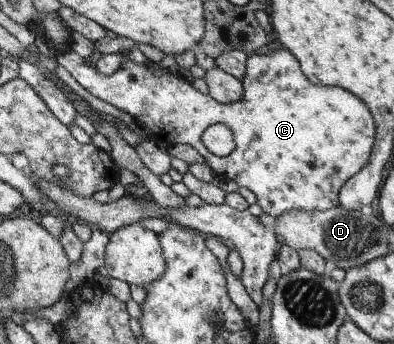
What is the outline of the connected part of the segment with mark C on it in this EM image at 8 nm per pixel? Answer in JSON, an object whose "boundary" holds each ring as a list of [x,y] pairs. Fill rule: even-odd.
{"boundary":[[[286,48],[268,53],[250,54],[246,61],[246,75],[241,83],[244,93],[236,101],[221,103],[210,95],[194,89],[191,83],[178,73],[172,74],[151,63],[134,64],[128,60],[111,76],[91,67],[73,51],[55,54],[60,66],[64,66],[74,80],[96,96],[134,117],[148,132],[148,136],[164,148],[184,143],[193,146],[203,157],[213,174],[220,180],[232,180],[254,192],[263,212],[277,217],[286,211],[300,209],[304,212],[325,211],[339,204],[339,192],[344,183],[367,165],[372,152],[377,126],[372,112],[355,94],[337,86],[315,85],[301,71],[298,59]],[[223,124],[233,132],[234,150],[225,157],[207,154],[203,146],[203,132],[212,125]]]}

